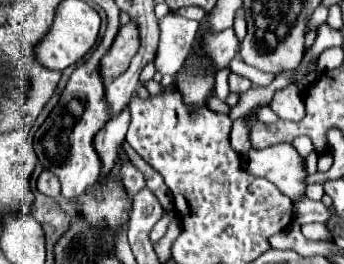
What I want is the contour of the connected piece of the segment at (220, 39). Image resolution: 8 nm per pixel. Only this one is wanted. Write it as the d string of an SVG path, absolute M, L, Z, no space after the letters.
M223 30L219 34L207 34L207 38L203 38L203 50L207 50L211 58L215 58L215 66L219 66L219 70L229 66L231 58L237 52L237 46L239 46L239 40L233 30Z

